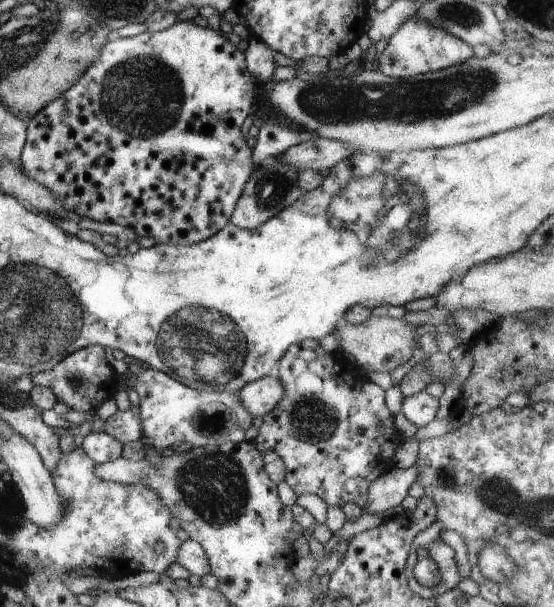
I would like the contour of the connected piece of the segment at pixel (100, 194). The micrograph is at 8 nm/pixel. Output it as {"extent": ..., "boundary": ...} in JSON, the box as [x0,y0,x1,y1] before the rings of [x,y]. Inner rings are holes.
{"extent":[19,20,259,245],"boundary":[[[193,20],[178,21],[163,31],[147,30],[125,38],[114,36],[102,47],[100,57],[86,69],[78,83],[29,118],[26,143],[19,162],[28,177],[50,189],[50,193],[62,201],[62,209],[78,219],[88,217],[93,221],[117,223],[132,229],[140,237],[150,237],[154,245],[194,245],[210,239],[226,227],[250,175],[259,166],[254,162],[252,149],[248,147],[242,133],[242,125],[257,100],[258,87],[257,81],[248,71],[245,52],[238,49],[227,34],[221,35],[220,31],[197,25]]]}

